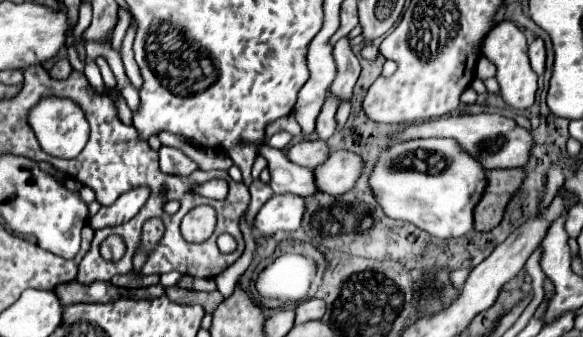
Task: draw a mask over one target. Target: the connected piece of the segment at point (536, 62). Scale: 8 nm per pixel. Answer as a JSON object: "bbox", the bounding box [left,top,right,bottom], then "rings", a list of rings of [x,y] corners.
{"bbox":[528,38,546,76],"rings":[[[536,38],[536,40],[530,44],[528,54],[530,54],[532,70],[534,70],[538,76],[542,76],[542,74],[544,74],[544,62],[546,62],[546,50],[544,50],[542,38]]]}

